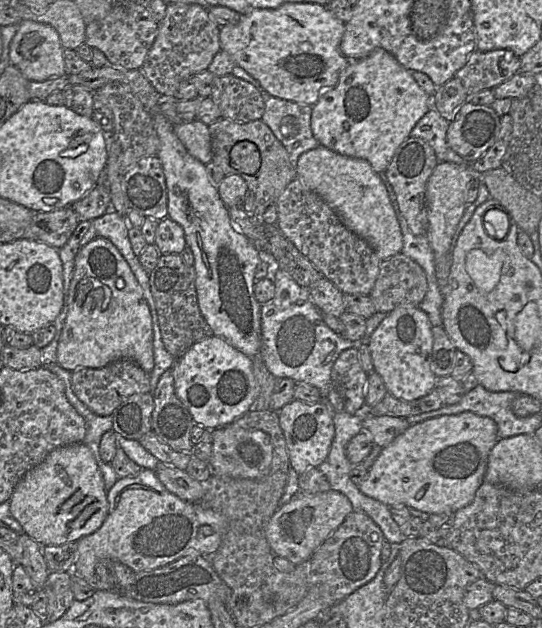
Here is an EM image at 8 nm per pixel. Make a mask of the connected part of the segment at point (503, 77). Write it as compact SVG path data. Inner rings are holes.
M475 50L455 77L463 84L468 98L485 89L494 89L520 71L520 57L511 50Z

